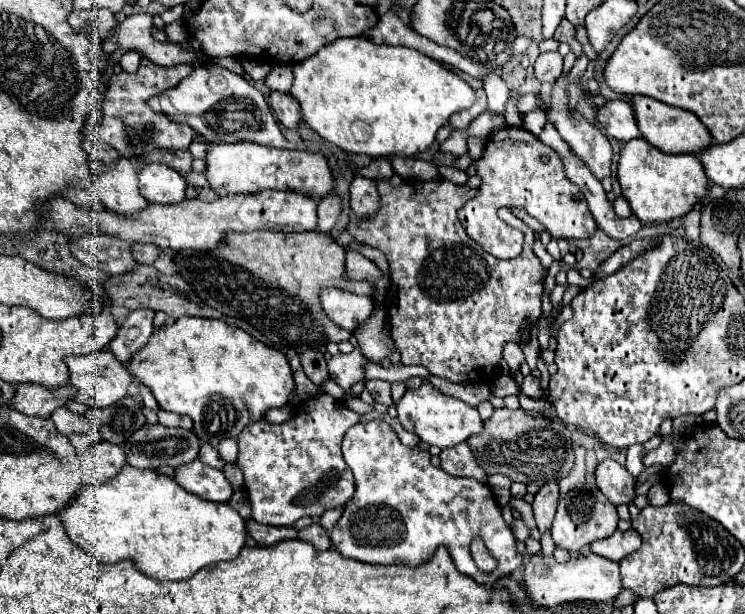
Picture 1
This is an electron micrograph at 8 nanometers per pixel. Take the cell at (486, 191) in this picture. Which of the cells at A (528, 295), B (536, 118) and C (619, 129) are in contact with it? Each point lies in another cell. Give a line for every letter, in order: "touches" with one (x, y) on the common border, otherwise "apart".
A: touches (500, 219)
B: touches (529, 131)
C: apart

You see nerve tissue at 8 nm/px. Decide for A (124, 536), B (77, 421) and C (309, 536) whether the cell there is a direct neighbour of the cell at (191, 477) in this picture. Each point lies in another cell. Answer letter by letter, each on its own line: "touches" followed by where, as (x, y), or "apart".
A: touches (196, 494)
B: apart
C: apart

